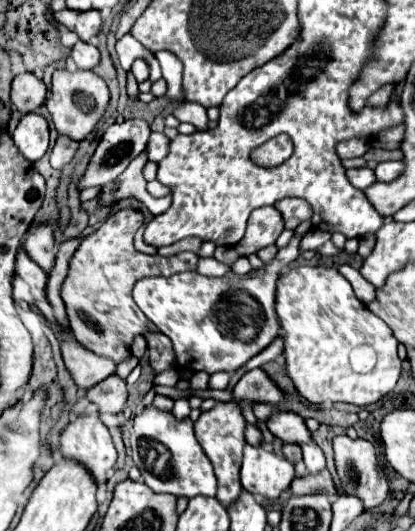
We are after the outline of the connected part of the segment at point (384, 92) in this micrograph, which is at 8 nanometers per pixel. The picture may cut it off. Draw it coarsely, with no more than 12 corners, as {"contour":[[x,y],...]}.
{"contour":[[393,85],[381,87],[367,99],[367,105],[387,105]]}

